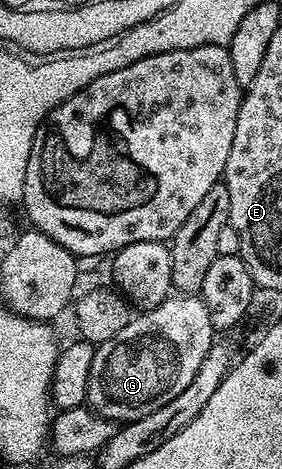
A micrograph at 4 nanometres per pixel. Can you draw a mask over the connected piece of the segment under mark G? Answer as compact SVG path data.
M191 293L172 294L153 310L136 314L131 322L125 325L125 329L117 333L117 337L109 337L109 341L96 346L93 365L87 378L86 406L96 415L103 415L119 425L149 417L149 413L169 405L169 401L173 401L177 393L185 393L185 389L189 389L193 377L197 377L201 369L201 361L205 361L209 353L212 342L213 328L202 298Z

